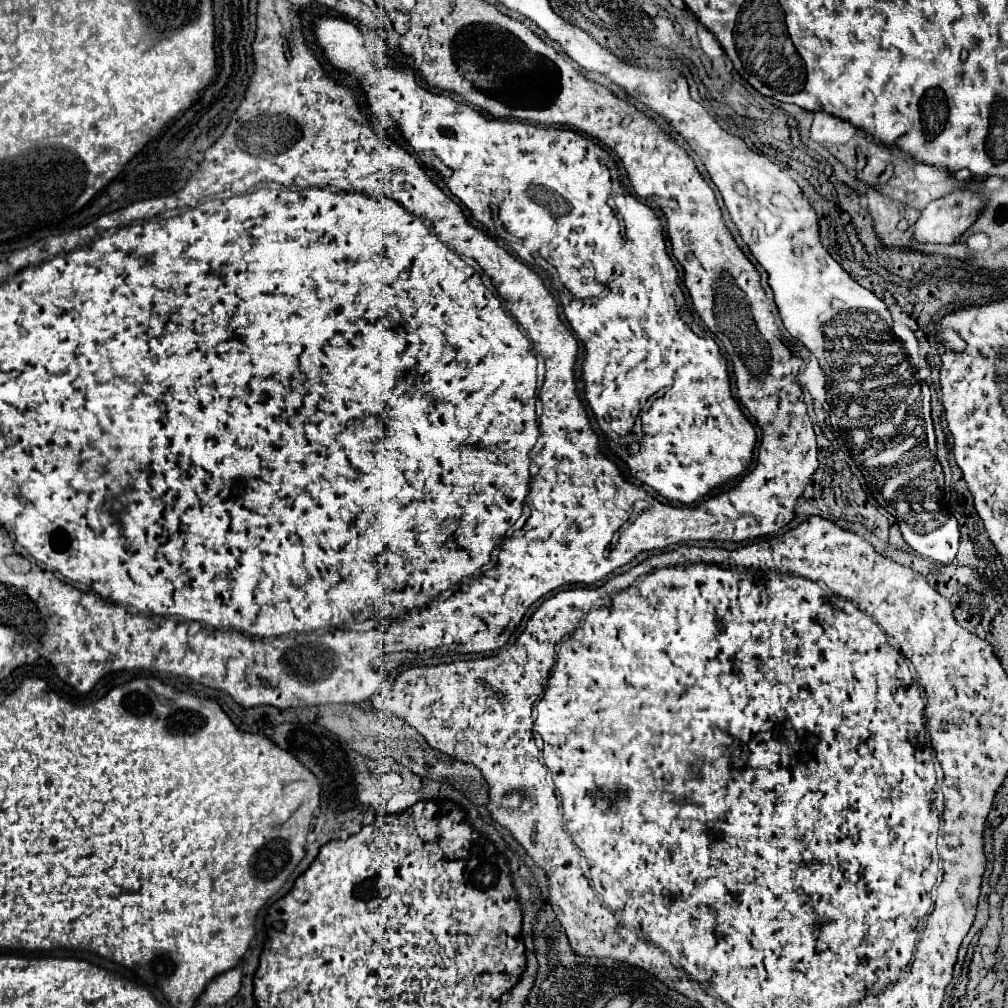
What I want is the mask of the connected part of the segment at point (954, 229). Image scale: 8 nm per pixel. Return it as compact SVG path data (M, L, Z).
M969 190L951 192L939 200L933 200L919 216L913 226L913 242L917 244L953 244L977 218L985 204L983 194L973 194Z

